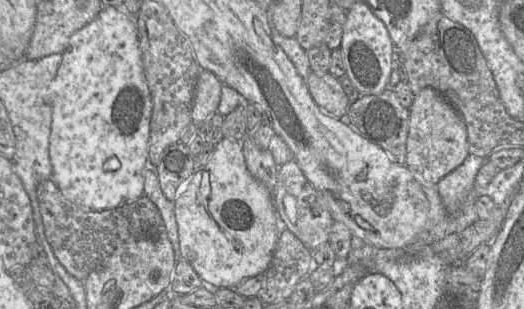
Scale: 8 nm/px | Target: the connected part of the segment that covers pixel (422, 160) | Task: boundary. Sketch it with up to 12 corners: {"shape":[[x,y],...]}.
{"shape":[[437,90],[414,95],[405,165],[436,184],[469,154]]}

